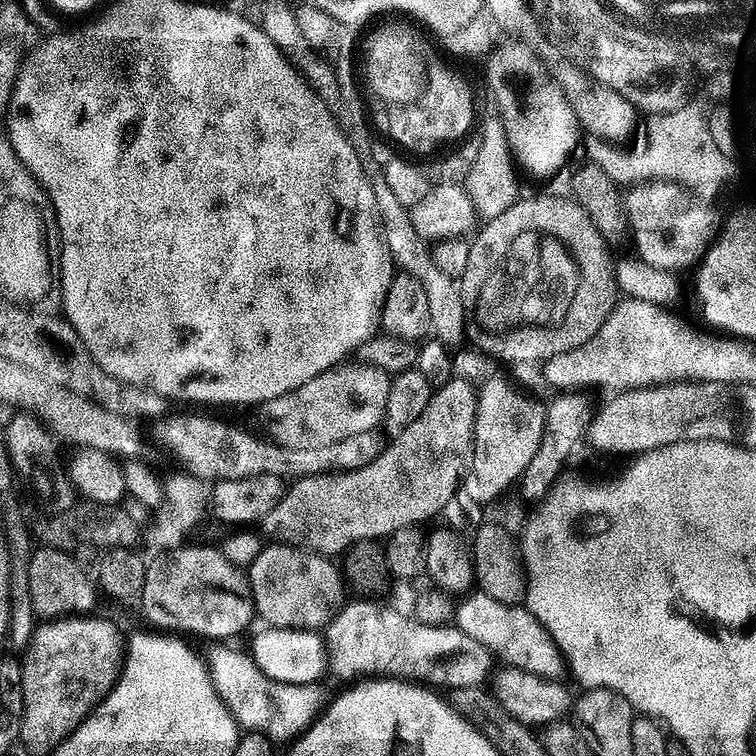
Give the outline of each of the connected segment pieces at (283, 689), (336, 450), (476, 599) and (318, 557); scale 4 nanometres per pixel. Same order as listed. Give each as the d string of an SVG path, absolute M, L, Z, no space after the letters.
M216 642L206 652L208 674L214 690L230 710L241 729L259 732L277 745L287 745L303 735L326 708L324 692L319 683L291 684L267 677L247 651L231 648L231 643Z
M168 414L153 423L153 436L158 445L162 446L180 464L186 472L209 482L218 480L236 481L246 477L257 477L258 474L274 474L285 480L300 479L308 476L331 474L335 471L360 469L368 465L374 458L381 455L386 447L381 431L366 431L352 434L341 442L330 443L329 446L311 447L294 450L292 447L282 447L272 441L256 435L232 424L228 424L212 416L202 414Z
M479 590L473 591L463 600L466 601L456 604L455 627L470 634L470 638L482 642L482 646L491 650L497 661L504 660L500 662L507 667L538 674L543 680L556 682L561 679L560 675L565 675L566 661L563 652L544 629L542 622L538 622L538 618L534 618L527 607L503 604Z
M279 542L261 547L258 558L254 558L254 562L246 570L248 584L252 588L252 601L256 604L259 619L264 619L263 623L273 628L323 629L346 600L346 584L342 579L341 569L337 565L335 568L330 560L327 555L291 548L290 545Z

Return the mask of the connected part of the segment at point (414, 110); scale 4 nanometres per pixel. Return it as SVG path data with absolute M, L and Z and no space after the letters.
M444 64L427 65L424 89L417 100L387 109L387 135L392 135L393 142L408 152L432 152L443 144L463 141L471 128L472 88Z

